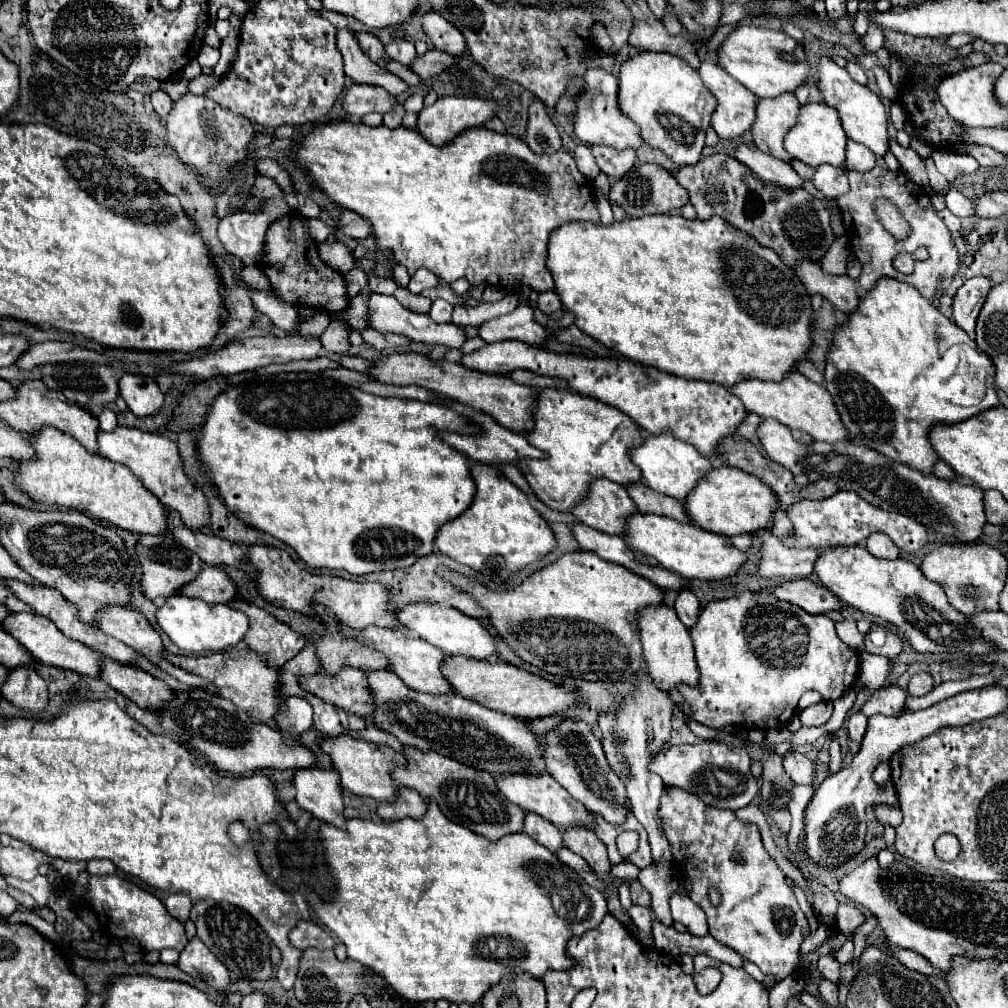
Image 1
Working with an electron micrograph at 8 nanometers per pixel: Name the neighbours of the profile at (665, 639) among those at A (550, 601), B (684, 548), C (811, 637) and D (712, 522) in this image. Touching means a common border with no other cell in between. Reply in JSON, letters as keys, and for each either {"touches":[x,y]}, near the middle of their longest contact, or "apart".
{"A":{"touches":[639,633]},"B":"apart","C":{"touches":[695,662]},"D":"apart"}

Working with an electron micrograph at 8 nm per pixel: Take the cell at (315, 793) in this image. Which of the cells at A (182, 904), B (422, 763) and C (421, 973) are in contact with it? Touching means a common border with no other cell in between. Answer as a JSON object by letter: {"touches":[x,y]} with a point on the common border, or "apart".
{"A":"apart","B":"apart","C":{"touches":[337,826]}}

